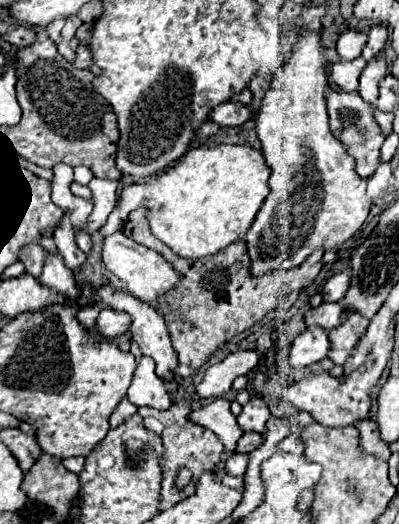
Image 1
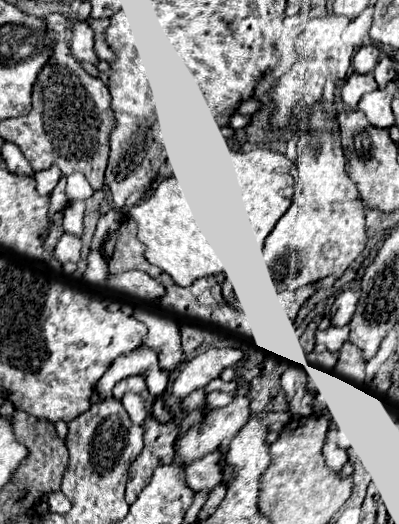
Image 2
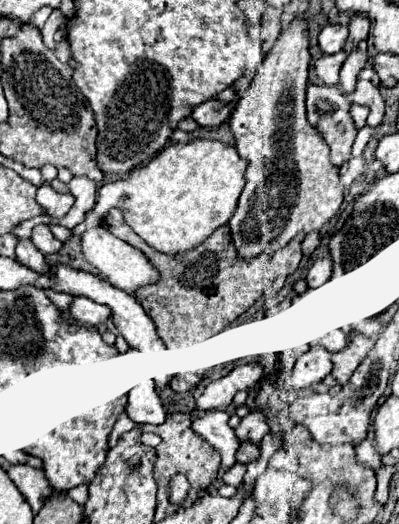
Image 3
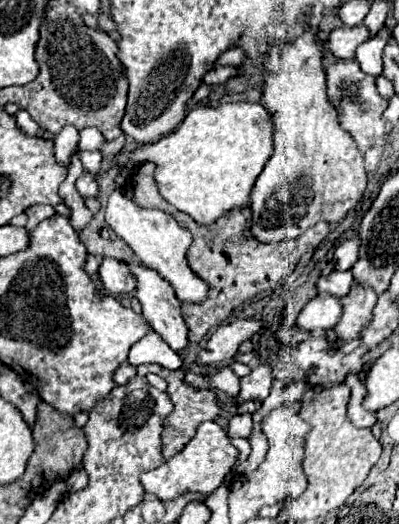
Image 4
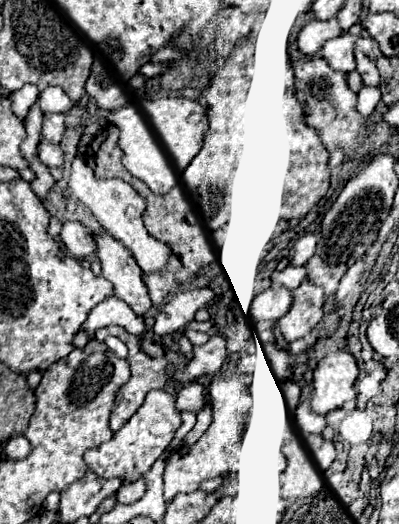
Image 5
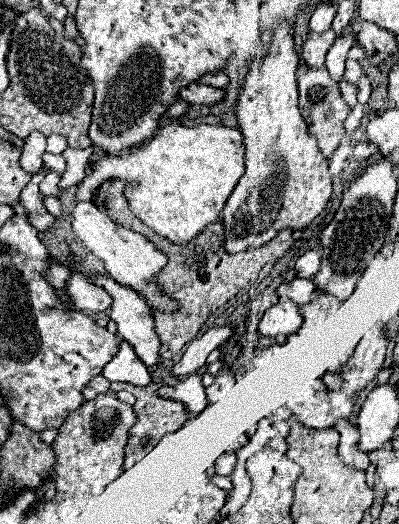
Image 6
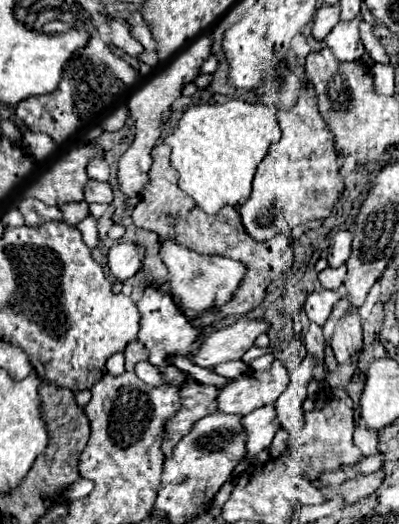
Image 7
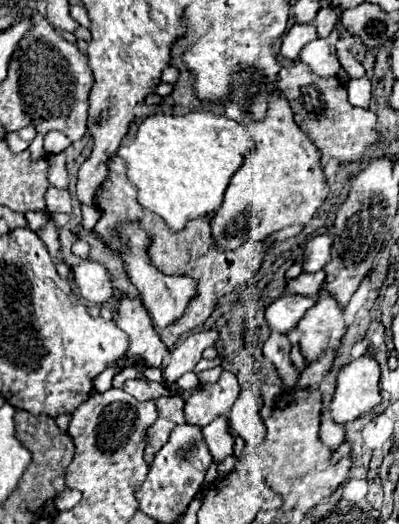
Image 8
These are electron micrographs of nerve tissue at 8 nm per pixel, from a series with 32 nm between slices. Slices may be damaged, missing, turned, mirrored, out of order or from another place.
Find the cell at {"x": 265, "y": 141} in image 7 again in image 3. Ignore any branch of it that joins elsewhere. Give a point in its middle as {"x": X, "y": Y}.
{"x": 187, "y": 192}

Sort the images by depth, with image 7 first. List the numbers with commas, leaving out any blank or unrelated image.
7, 8, 2, 5, 4, 6, 1, 3

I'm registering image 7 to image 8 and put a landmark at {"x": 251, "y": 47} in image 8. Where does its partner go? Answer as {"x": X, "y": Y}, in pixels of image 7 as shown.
{"x": 286, "y": 28}

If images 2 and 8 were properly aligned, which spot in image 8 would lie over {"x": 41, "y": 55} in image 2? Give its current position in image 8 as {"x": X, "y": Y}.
{"x": 14, "y": 25}

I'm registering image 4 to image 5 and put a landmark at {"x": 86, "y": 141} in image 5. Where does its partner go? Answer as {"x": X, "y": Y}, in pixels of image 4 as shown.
{"x": 126, "y": 176}

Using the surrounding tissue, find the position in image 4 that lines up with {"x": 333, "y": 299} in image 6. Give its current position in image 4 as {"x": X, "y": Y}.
{"x": 370, "y": 288}

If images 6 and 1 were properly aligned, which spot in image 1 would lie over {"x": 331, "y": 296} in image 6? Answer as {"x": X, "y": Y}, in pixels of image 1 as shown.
{"x": 359, "y": 317}

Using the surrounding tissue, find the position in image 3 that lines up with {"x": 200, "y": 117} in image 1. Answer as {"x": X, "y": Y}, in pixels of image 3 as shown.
{"x": 178, "y": 115}

